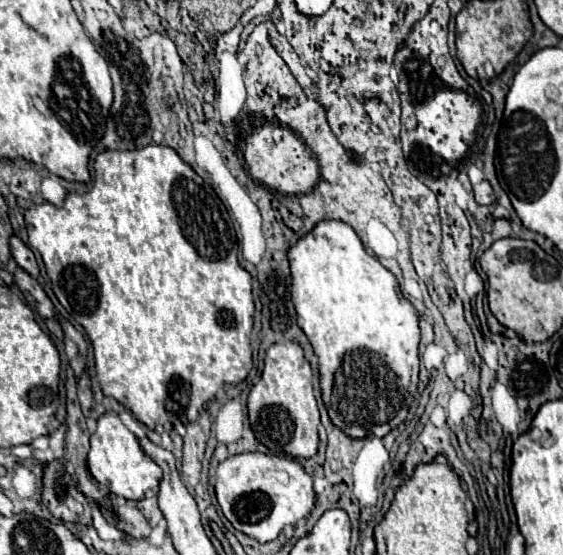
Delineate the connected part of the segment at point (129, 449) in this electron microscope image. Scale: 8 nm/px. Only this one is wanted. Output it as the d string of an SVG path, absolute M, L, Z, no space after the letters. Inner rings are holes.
M107 413L97 421L97 429L91 435L91 451L87 457L91 475L105 485L113 495L127 501L139 501L149 489L155 489L161 481L161 469L141 451L137 437L121 423L119 415Z

